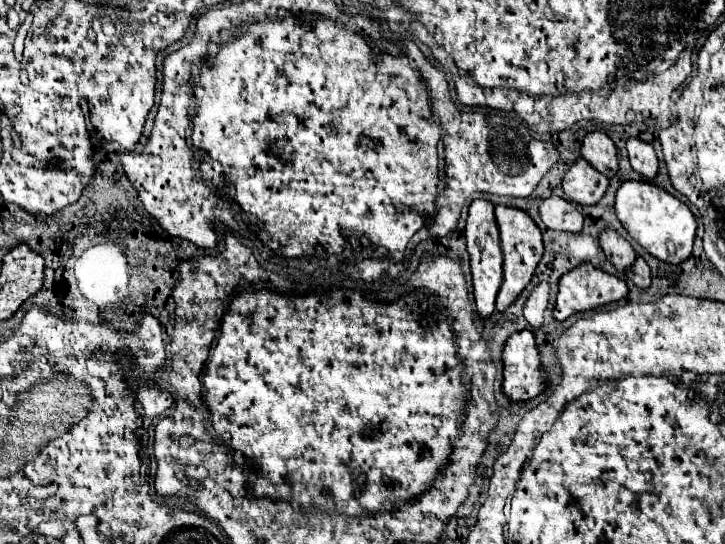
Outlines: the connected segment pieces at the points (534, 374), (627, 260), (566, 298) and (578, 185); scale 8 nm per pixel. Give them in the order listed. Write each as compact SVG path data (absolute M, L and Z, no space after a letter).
M518 331L506 339L502 365L502 391L508 399L530 401L546 389L544 373L540 369L540 353L530 331Z
M606 229L600 235L600 245L604 255L608 257L608 261L618 269L618 271L626 271L634 261L636 261L636 253L630 247L630 243L616 231Z
M582 263L580 267L574 267L572 271L568 271L568 275L564 275L564 279L560 279L560 283L558 283L558 295L556 295L556 305L554 305L552 315L554 315L554 319L564 321L564 319L568 319L574 313L596 309L600 305L618 301L618 299L622 299L626 295L628 295L626 281L622 281L620 277L608 275L602 269L592 267L590 263Z
M578 159L564 175L562 189L566 197L580 205L594 205L608 189L608 179L598 173L586 159Z

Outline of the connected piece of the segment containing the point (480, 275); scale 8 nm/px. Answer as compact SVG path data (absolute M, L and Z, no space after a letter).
M476 199L470 205L468 223L464 229L468 255L470 255L470 271L472 271L472 285L474 285L474 299L476 299L476 311L482 319L492 317L494 313L494 301L496 293L502 285L502 247L498 237L498 227L494 221L494 205L486 199Z

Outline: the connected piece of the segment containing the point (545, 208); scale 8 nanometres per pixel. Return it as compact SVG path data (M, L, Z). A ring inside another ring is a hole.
M548 197L540 205L540 219L548 229L578 233L582 229L582 213L562 197Z

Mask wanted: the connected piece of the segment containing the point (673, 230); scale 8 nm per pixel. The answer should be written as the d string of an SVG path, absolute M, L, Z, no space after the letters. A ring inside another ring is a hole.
M624 181L616 191L614 209L622 227L650 255L672 265L678 265L690 257L692 243L696 237L696 219L686 203L672 197L662 187L648 181ZM668 243L674 245L674 253L668 251Z

